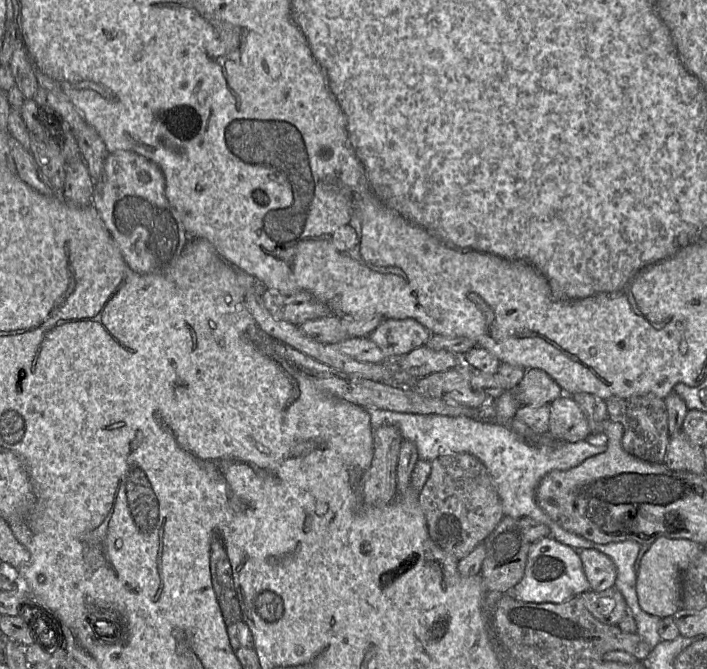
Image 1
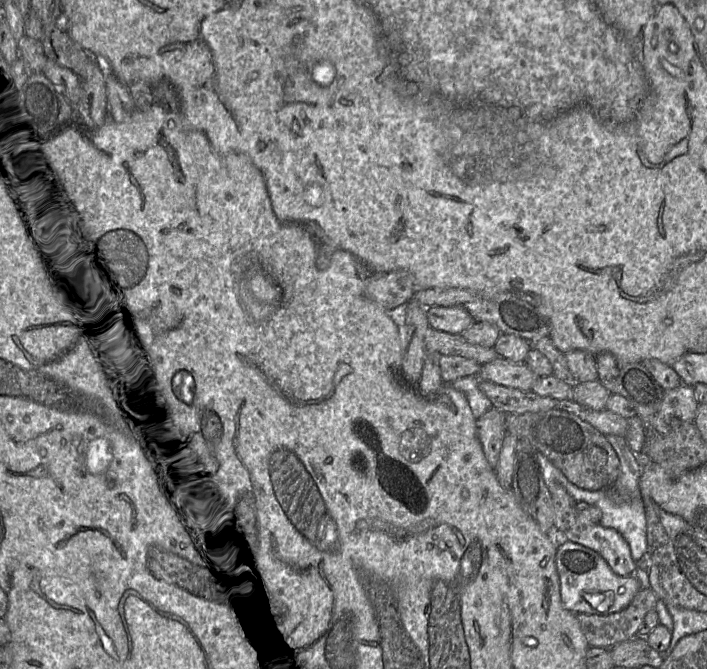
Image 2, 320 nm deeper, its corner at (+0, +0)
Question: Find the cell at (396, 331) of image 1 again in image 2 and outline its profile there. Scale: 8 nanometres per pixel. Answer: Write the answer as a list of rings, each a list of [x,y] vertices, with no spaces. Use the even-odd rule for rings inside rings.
[[[433,306],[426,314],[432,328],[450,334],[461,334],[476,322],[462,306]]]

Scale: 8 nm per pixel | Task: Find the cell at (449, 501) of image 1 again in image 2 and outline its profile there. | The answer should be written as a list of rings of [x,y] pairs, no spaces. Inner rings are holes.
[[[492,407],[476,422],[477,436],[481,442],[485,457],[492,468],[496,469],[507,434],[505,424],[506,413]]]

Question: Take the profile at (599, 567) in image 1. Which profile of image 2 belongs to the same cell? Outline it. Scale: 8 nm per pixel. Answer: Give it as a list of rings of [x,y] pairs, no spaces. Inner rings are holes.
[[[550,485],[549,490],[554,507],[554,528],[557,528],[568,541],[580,544],[597,552],[615,574],[623,577],[633,576],[637,563],[633,560],[629,544],[623,536],[616,530],[603,527],[599,523],[593,525],[579,523],[575,510],[578,502],[561,485]]]

